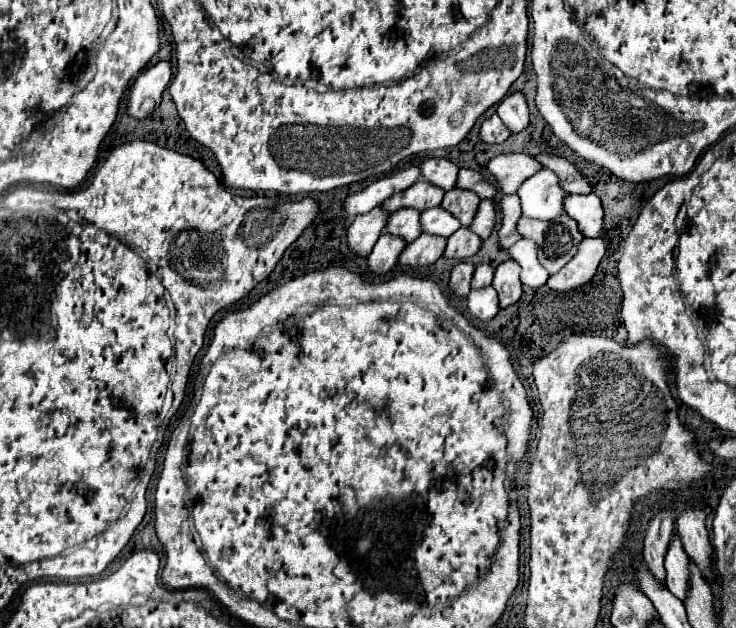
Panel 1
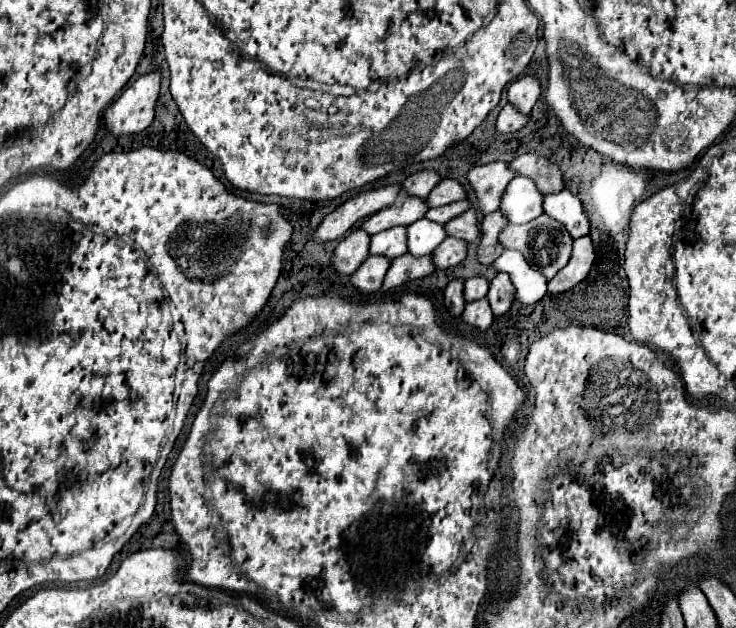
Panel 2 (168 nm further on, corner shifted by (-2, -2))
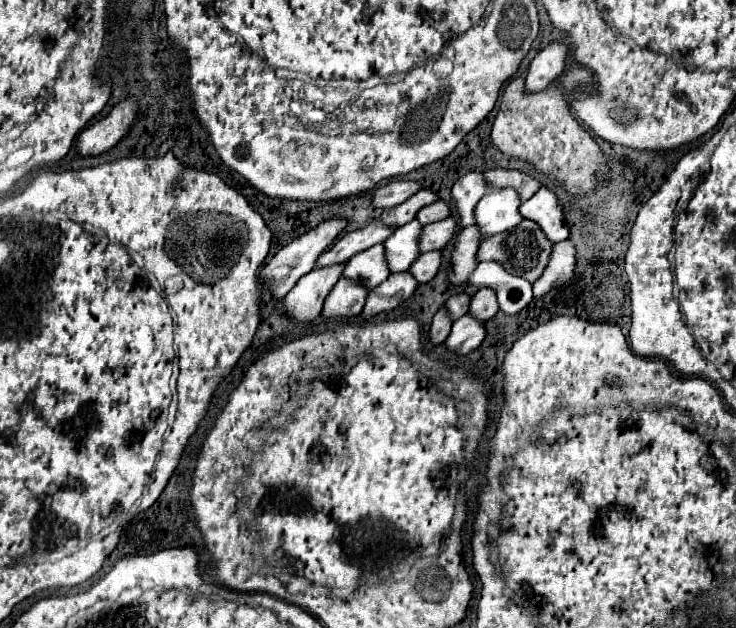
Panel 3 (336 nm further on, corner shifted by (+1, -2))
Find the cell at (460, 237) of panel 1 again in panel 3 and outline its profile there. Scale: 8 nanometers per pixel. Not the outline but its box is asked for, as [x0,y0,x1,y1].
[410,250,442,284]

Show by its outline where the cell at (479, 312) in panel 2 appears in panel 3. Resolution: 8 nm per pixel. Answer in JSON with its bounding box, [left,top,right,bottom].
[446,314,486,354]

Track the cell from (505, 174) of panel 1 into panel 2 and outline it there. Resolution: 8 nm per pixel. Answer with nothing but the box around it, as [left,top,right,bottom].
[467,162,517,214]

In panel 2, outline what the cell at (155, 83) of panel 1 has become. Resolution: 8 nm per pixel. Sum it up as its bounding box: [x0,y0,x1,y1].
[103,72,161,136]

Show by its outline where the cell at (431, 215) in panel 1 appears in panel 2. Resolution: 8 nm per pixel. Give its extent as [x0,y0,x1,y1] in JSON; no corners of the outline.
[407,218,445,256]

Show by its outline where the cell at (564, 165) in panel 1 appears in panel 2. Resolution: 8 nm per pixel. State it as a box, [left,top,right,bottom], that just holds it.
[509,154,563,194]

